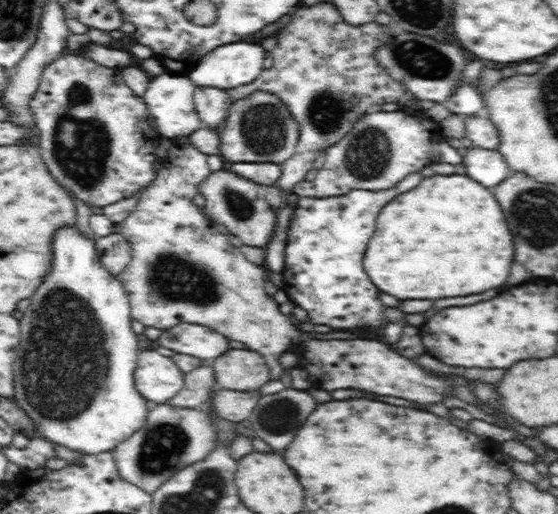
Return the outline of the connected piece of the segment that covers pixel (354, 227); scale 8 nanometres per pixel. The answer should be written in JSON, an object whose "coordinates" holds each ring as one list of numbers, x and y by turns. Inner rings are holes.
{"coordinates":[[420,171,409,173,397,185,379,191,351,190,348,194,328,198,300,198,291,217,286,236,283,287,291,301,303,307,317,325,335,329,373,329,385,343,397,343,403,329,387,323,379,291,363,271,363,257,369,239,375,233,375,219,381,207,397,195,411,191,424,178]]}

